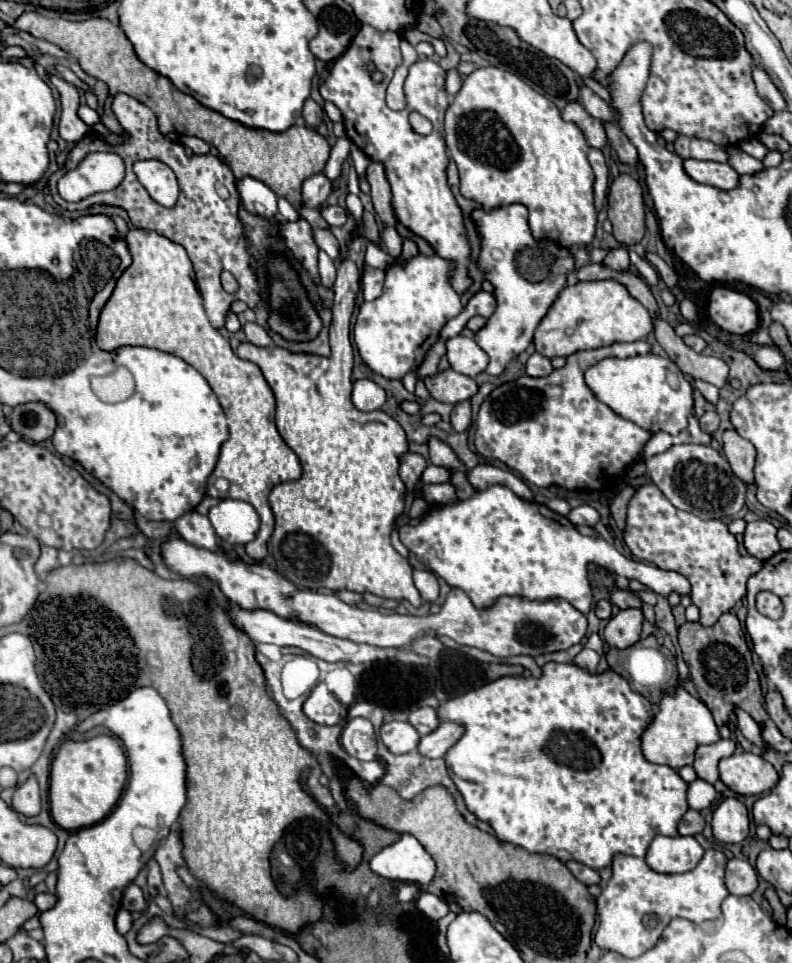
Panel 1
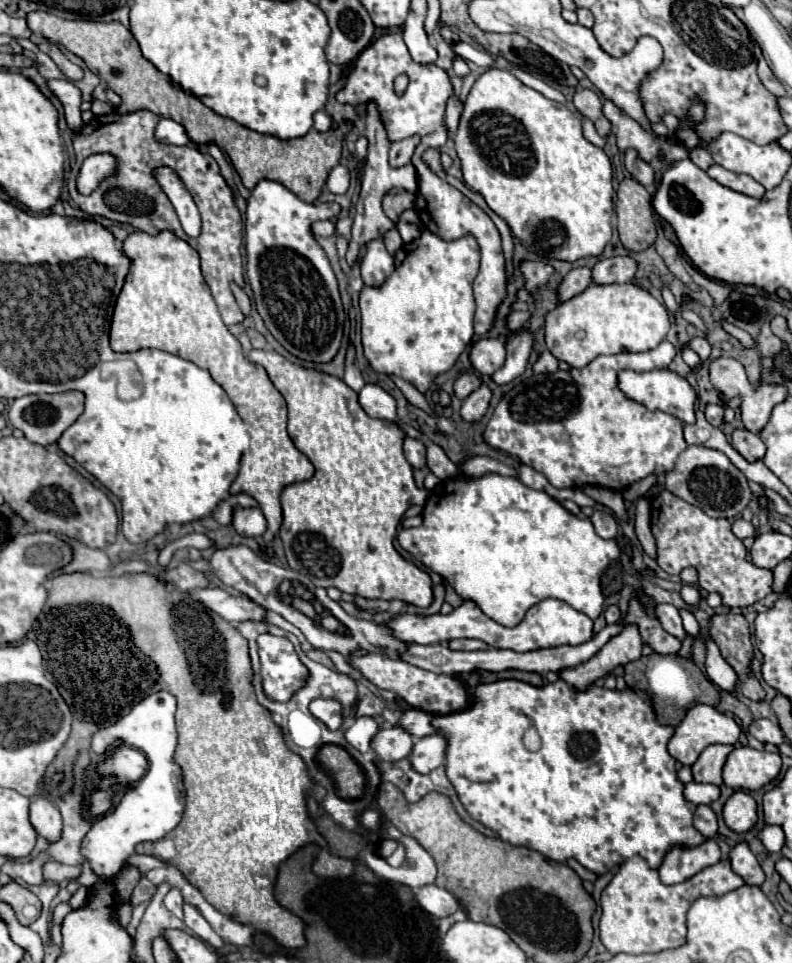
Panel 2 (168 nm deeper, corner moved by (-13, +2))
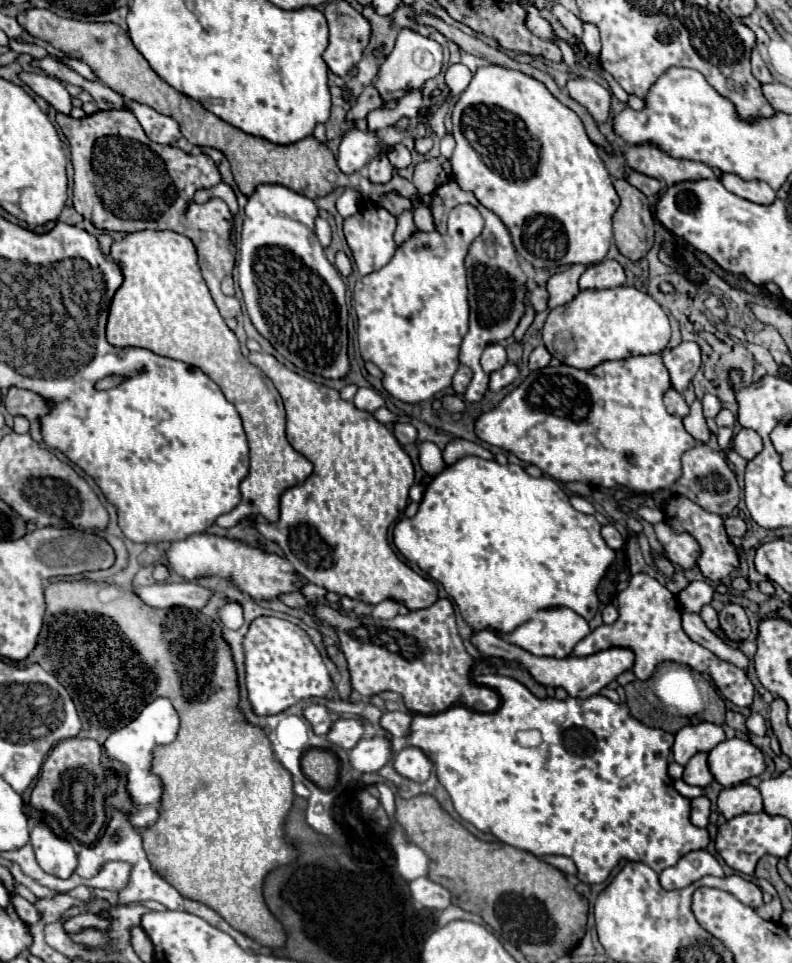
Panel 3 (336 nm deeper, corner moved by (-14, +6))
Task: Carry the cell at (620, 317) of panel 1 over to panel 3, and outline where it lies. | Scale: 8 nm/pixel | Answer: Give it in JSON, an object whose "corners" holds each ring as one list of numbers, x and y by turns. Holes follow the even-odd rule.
{"corners":[[636,287,580,291,568,305,550,311,542,329,544,345,562,365,594,369,604,361,662,353,670,341,670,321,664,309]]}

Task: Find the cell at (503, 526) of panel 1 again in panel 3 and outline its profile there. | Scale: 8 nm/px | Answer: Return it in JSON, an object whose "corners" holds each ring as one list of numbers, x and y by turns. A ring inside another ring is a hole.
{"corners":[[462,457,460,461,444,467,442,473,434,475,430,485,424,491,424,497,420,501,420,507,416,511,414,517,404,517,396,523,394,527,394,545,396,549,410,561,416,563,432,581,438,581,446,593,450,595,450,599,458,605,458,611,462,615,462,619,474,629,474,631,496,631,496,633,510,633,516,627,520,627,522,623,530,621,532,615,540,609,554,609,554,607,568,607,572,611,576,611,578,615,582,615,586,621,590,621,596,611,598,611,598,583,602,579,602,575,606,573,608,565,614,561,614,551,604,543,602,535,600,535,600,523,596,521,594,515,584,515,580,511,576,511,570,501,568,495,564,493,564,489,550,477,530,477,524,473,524,469,520,465,500,465,496,461,486,461,480,457]]}

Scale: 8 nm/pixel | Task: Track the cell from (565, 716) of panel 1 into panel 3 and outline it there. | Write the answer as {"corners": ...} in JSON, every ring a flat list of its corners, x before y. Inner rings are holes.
{"corners":[[478,675,474,677,474,681,478,685,486,685,494,691,498,691,500,695,500,707,494,711,494,713,478,713,478,711,472,711,464,705,454,705,442,713,436,713,436,715,414,715,412,717,412,723,410,723,410,733,406,735,406,745,410,747,418,747,424,751,424,755,434,763,436,767,436,777,438,781,444,785,444,789,448,791,452,803,454,803,454,809,458,811,458,815,472,823,478,831,482,833,492,833,494,837,498,837,502,843,506,845,512,845,516,849,522,849,522,851,528,851,528,853,534,853,536,857,542,857,542,855,564,855,564,857,570,857,576,867,578,867,578,873,576,877,582,881,582,883,602,883,608,879,608,875,612,873,614,867,618,867,618,863,622,859,626,861,642,861,646,863,648,867,652,867,654,871,664,871,666,867,674,865,682,855,690,853,690,851,696,851,696,849,704,849,708,843,710,843,710,837,708,837,708,831,706,829,700,829,700,827,694,827,690,823,690,801,684,799,672,785,672,779,666,771,668,767,668,755,670,755,670,747,674,743,674,737,670,733,664,733,660,729,650,729,650,727,644,727,640,721,636,721,634,717,630,717,628,713,628,707,624,703,612,703,610,699,602,697,602,695,592,695,588,699,574,699,574,697,568,697,564,701,560,699,538,699,534,697,522,683,518,683,516,679,512,677,502,677,502,675],[518,729,538,729,542,733,542,743,534,749,526,749,526,747,520,747,518,745,518,739,516,739,516,733]]}

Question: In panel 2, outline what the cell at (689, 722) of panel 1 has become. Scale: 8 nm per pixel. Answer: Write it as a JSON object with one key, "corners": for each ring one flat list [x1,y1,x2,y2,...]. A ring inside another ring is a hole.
{"corners":[[697,703,693,707,687,709,683,721,675,727,675,733,673,737,669,739,669,753,683,765,693,765,697,761,697,757,701,755,701,751,707,747,707,745,713,745,713,743,729,743,733,745,737,739,739,739,739,725,733,721,733,717,729,717,727,713,719,713,715,707,711,705,703,705,703,703]]}

